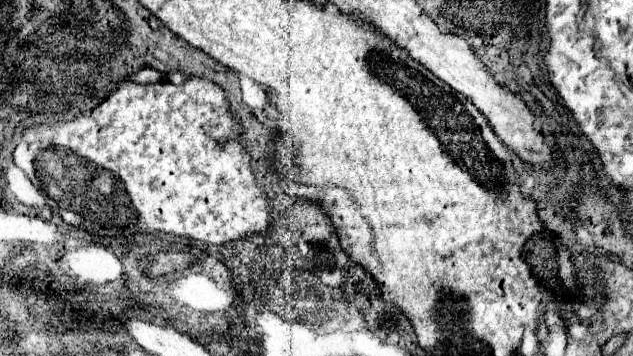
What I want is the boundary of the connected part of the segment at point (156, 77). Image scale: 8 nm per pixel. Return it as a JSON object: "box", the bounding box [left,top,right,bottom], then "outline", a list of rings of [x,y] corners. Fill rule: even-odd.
{"box":[127,68,166,83],"outline":[[[144,68],[135,74],[129,75],[127,81],[136,83],[156,83],[165,80],[166,75],[152,68]]]}

